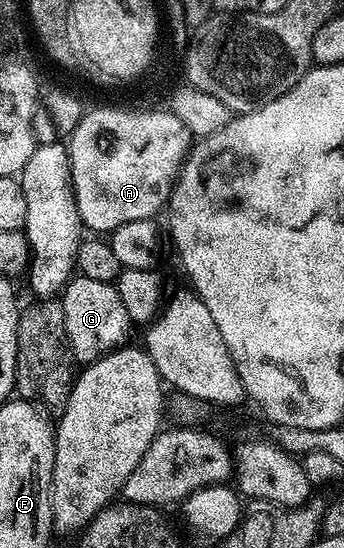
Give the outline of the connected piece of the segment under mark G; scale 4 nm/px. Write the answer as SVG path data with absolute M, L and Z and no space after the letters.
M77 274L65 285L59 299L69 352L78 365L92 364L126 343L125 335L131 329L131 321L117 297L116 283L95 282L95 278Z

